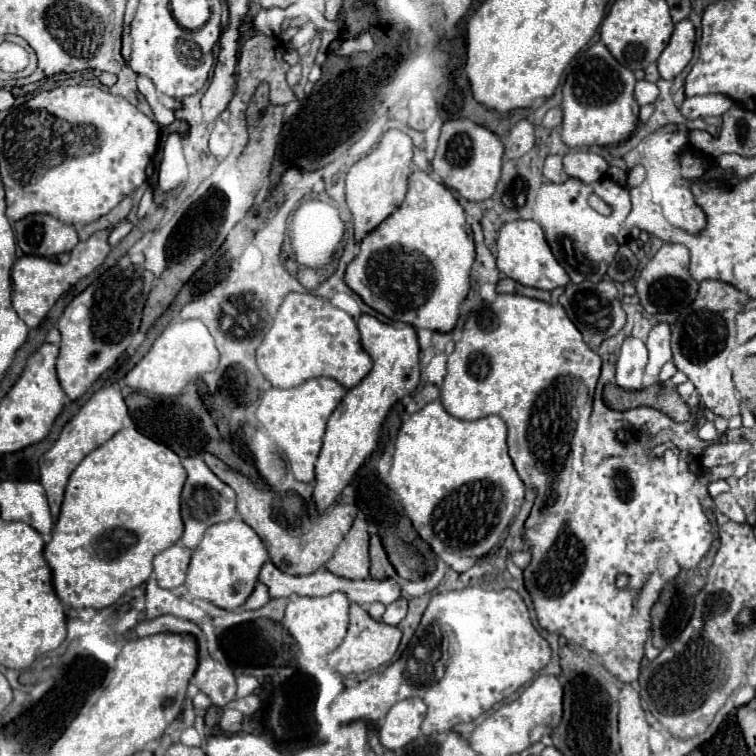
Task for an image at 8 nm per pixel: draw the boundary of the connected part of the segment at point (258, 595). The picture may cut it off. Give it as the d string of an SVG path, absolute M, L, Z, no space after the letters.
M258 582L256 588L254 588L254 592L252 592L252 596L250 596L248 602L244 604L244 610L258 610L258 608L262 608L266 602L270 602L268 588L266 588L262 582Z

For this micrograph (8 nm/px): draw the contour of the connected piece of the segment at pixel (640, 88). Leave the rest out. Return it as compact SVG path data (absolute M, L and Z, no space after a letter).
M640 80L636 82L636 88L634 88L634 98L640 106L646 106L646 104L654 104L656 98L658 98L658 86L648 82L648 80Z

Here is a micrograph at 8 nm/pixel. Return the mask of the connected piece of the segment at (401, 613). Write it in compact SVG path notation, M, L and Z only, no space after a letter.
M400 598L386 608L386 612L382 616L382 622L390 624L390 626L398 626L400 620L406 616L406 612L408 612L408 602L404 598Z

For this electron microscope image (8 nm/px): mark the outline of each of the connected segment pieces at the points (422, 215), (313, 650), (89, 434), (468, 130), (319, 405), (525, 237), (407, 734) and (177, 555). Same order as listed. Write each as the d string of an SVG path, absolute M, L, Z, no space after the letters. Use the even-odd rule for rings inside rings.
M414 170L410 174L404 202L360 242L360 254L346 268L346 284L368 306L394 322L450 332L456 326L460 304L470 290L470 268L474 264L474 256L474 240L466 230L466 216L458 200L442 182L422 170Z
M334 592L334 594L322 596L322 598L308 598L306 596L306 598L296 598L296 600L288 602L282 624L288 628L288 632L296 640L296 644L300 648L298 666L308 676L312 676L316 680L318 680L318 676L334 676L334 672L330 672L326 668L326 656L334 648L338 648L338 644L346 636L346 630L348 630L348 606L350 606L350 600L342 592Z
M104 386L64 426L64 430L60 432L60 438L54 442L54 446L40 458L40 482L42 482L42 486L48 494L48 502L50 502L50 510L52 510L54 518L60 512L62 498L64 498L64 488L66 488L68 478L74 472L74 468L82 462L82 458L86 454L90 454L92 450L102 446L106 440L110 440L120 428L124 430L124 428L136 428L136 426L132 418L128 416L128 408L124 404L122 392L114 386ZM122 422L124 422L123 427Z
M458 118L444 122L436 154L432 158L432 168L446 186L458 190L468 200L480 202L488 200L494 194L496 182L500 180L502 172L502 158L504 158L504 148L502 148L502 138L498 134L490 132L480 124L474 124L468 118Z
M324 376L306 380L304 384L288 390L270 388L264 392L260 406L256 410L256 418L264 424L268 434L288 456L296 480L314 482L314 464L322 448L326 422L330 414L336 410L336 406L340 404L340 400L344 398L344 394L346 394L346 388L342 384L338 384L334 378L324 378Z
M514 220L502 226L500 236L498 236L498 270L512 278L518 280L524 286L532 288L542 288L542 290L554 290L554 288L566 288L570 284L570 278L566 276L564 268L558 264L554 254L550 252L550 246L544 240L542 228L534 220Z
M420 698L396 702L380 726L380 744L386 750L404 748L420 734L420 724L426 716L426 704Z
M174 544L164 552L160 552L154 558L154 574L156 574L158 586L168 590L182 586L190 564L190 556L192 556L192 550L180 544Z

